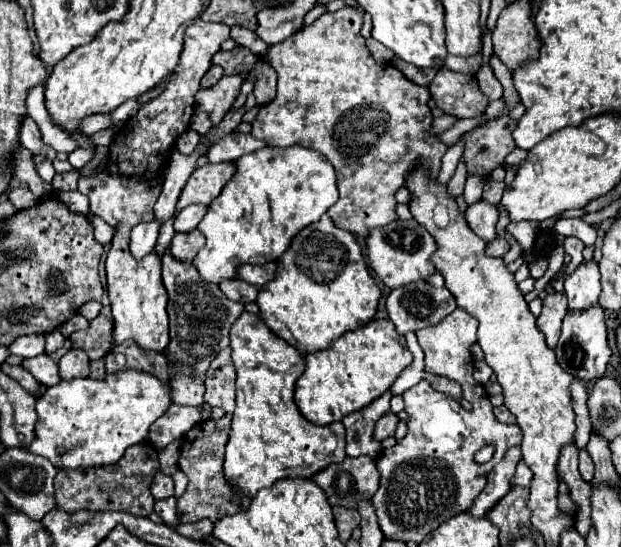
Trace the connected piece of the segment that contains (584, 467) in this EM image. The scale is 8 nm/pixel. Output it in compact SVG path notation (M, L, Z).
M585 450L579 452L579 474L585 482L593 480L593 462L591 462L591 456Z

